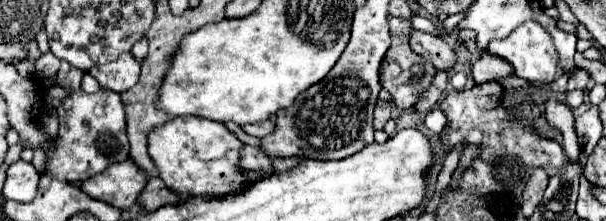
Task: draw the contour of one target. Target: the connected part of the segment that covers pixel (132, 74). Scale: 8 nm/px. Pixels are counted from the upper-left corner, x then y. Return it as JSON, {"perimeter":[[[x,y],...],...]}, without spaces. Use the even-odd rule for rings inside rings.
{"perimeter":[[[124,52],[118,60],[114,60],[110,64],[94,66],[90,70],[90,74],[94,74],[94,78],[100,82],[100,86],[114,90],[114,92],[124,92],[138,82],[140,62],[130,52]]]}

